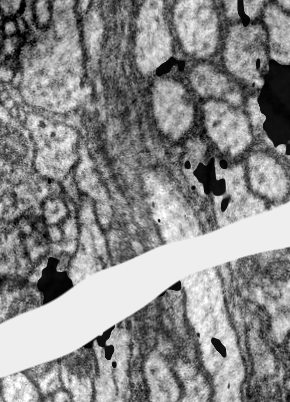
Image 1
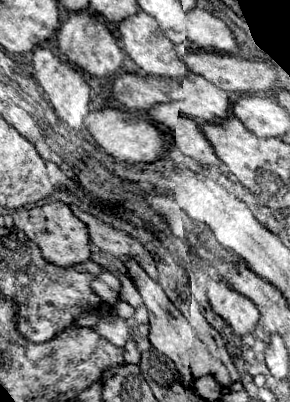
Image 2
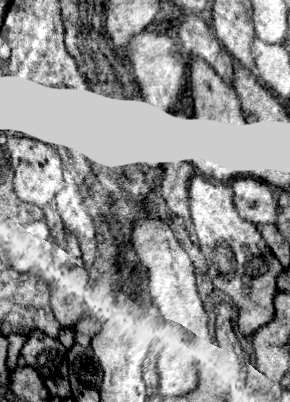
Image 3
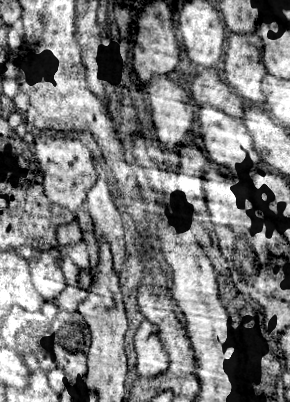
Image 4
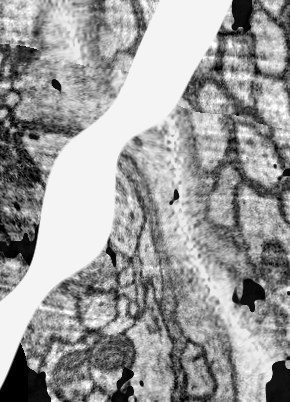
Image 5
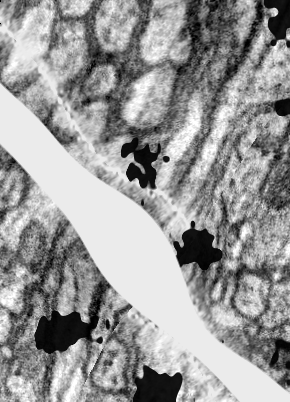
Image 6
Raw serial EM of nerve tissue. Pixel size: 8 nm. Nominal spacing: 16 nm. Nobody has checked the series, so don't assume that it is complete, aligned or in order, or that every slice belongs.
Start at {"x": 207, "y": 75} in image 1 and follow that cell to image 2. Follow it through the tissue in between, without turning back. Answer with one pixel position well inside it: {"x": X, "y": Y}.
{"x": 136, "y": 91}

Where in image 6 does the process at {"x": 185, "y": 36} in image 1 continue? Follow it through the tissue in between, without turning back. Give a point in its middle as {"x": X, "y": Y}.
{"x": 112, "y": 22}

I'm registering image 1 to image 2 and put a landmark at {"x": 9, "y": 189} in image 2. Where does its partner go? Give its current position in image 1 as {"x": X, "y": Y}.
{"x": 35, "y": 87}

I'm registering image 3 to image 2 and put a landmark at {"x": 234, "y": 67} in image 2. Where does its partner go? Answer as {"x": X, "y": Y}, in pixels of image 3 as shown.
{"x": 275, "y": 113}

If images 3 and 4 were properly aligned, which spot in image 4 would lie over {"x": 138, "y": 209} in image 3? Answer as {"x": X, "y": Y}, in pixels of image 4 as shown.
{"x": 159, "y": 198}

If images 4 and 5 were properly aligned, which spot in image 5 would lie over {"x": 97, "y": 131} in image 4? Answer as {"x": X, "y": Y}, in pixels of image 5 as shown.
{"x": 142, "y": 158}

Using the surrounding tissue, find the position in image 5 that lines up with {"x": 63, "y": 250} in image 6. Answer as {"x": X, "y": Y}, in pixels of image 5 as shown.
{"x": 232, "y": 268}

